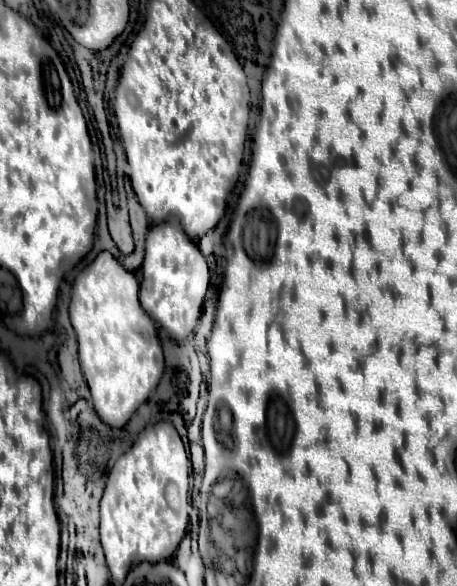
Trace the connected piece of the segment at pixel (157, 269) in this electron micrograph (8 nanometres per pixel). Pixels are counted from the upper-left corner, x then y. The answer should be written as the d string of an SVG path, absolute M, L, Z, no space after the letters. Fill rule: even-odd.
M176 221L152 225L146 237L146 255L140 267L140 303L144 311L168 331L172 339L184 339L196 327L202 313L204 295L210 283L210 271L198 245L184 237L184 229Z

